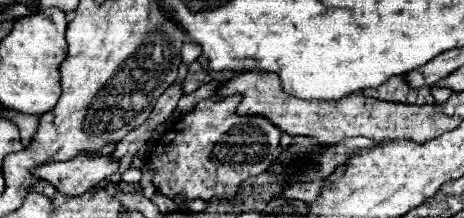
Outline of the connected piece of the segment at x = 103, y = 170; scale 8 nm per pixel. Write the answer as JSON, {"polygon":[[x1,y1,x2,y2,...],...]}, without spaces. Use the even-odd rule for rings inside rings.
{"polygon":[[82,152,64,162,48,162,32,170,38,178,54,184,62,194,84,194,98,186,104,178,118,172,120,160,114,154,90,154]]}

